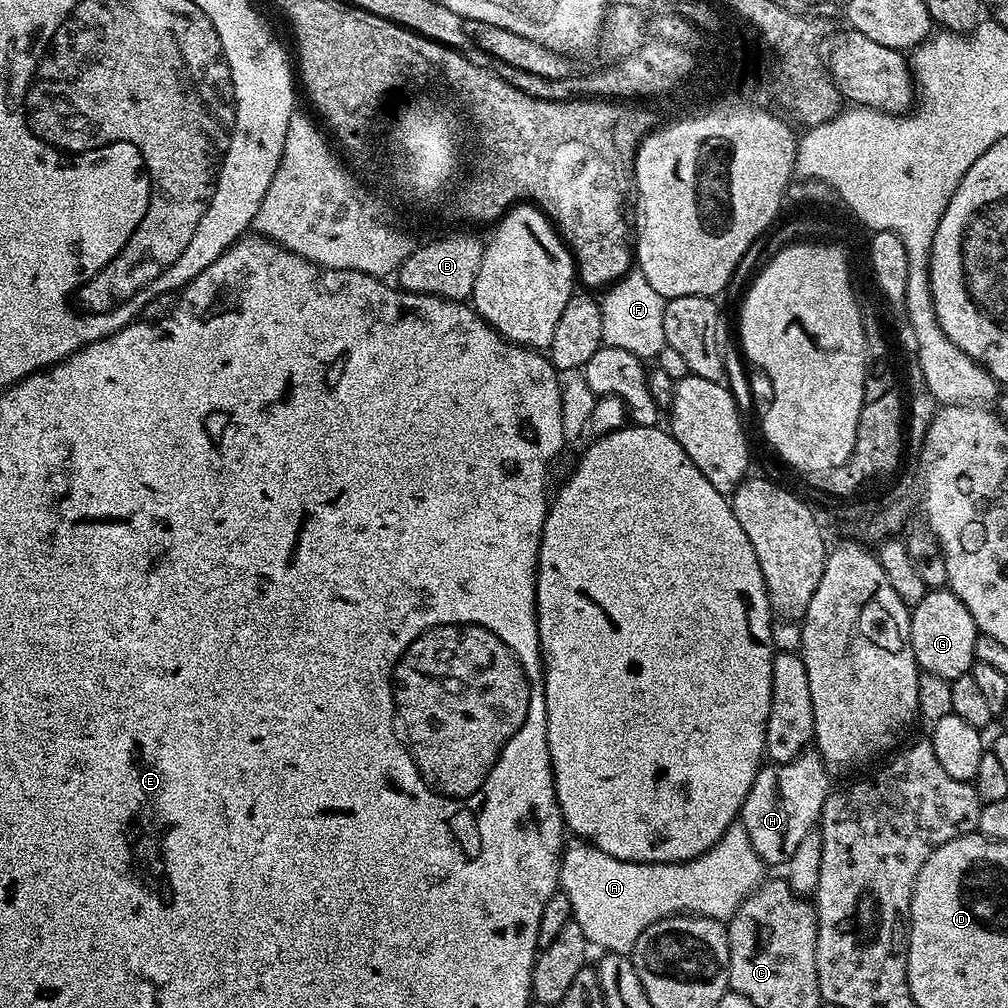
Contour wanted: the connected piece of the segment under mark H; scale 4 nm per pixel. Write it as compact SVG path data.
M805 754L785 764L768 762L757 771L738 820L750 838L750 846L754 846L765 865L787 864L790 854L798 850L798 842L817 827L824 799L830 791L828 776L829 769L816 754Z

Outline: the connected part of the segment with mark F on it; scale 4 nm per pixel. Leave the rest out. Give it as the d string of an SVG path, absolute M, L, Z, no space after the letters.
M630 270L622 279L611 285L601 299L602 310L602 342L610 348L629 350L632 354L643 360L650 360L659 357L664 347L667 347L668 337L665 334L668 310L665 297L662 297L645 276L638 270Z

